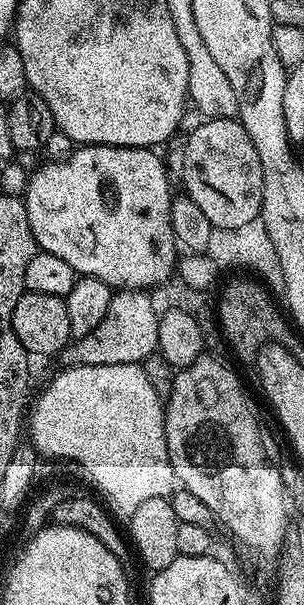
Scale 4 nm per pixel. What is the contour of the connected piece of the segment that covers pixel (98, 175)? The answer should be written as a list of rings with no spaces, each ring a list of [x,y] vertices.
[[[102,143],[96,145],[81,145],[76,148],[74,155],[61,159],[58,163],[45,163],[41,171],[37,171],[29,179],[25,187],[23,198],[27,209],[27,221],[31,221],[31,233],[35,237],[38,248],[47,253],[55,253],[55,257],[63,257],[67,265],[76,271],[78,276],[92,275],[99,281],[103,281],[111,289],[124,289],[126,291],[139,291],[142,289],[154,289],[160,283],[165,283],[169,278],[174,278],[175,268],[179,260],[179,244],[175,233],[171,229],[171,205],[174,192],[169,191],[169,175],[161,171],[165,167],[163,160],[157,156],[156,150],[147,147],[108,147]]]

